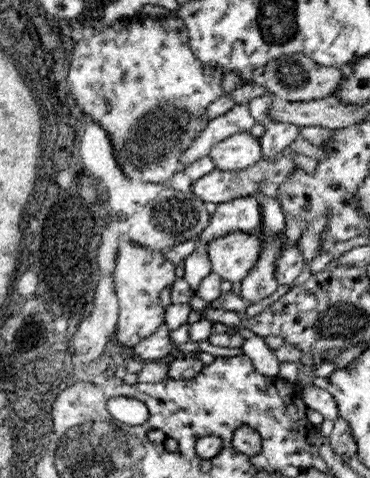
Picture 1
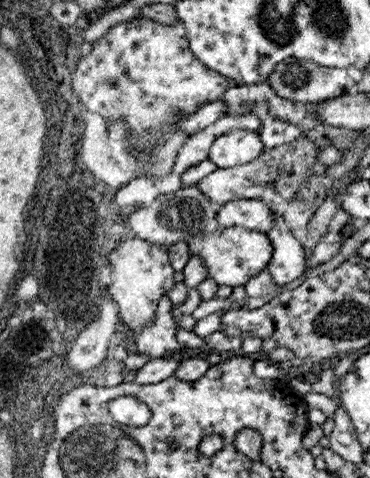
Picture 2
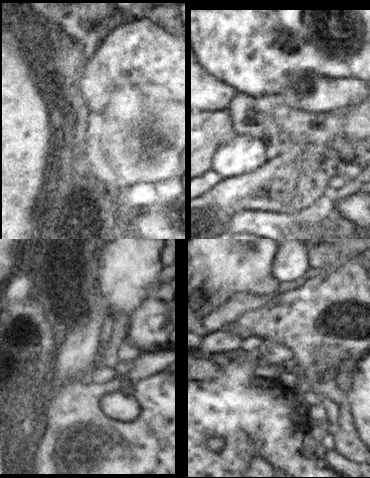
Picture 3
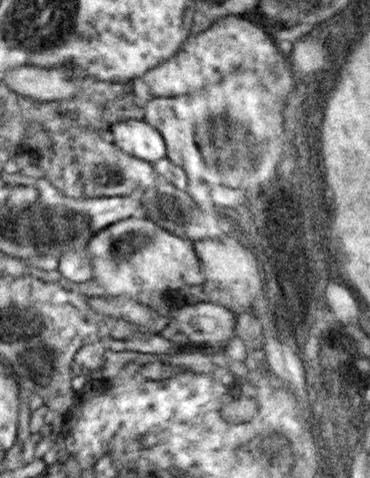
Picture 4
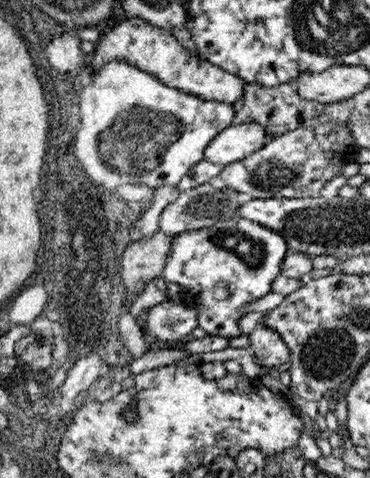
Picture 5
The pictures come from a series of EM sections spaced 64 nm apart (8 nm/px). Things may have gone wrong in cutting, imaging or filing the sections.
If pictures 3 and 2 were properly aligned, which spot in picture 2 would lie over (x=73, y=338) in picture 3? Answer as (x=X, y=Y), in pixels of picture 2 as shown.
(x=83, y=343)

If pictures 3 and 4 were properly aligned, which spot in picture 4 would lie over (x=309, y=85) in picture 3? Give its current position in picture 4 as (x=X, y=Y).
(x=68, y=74)

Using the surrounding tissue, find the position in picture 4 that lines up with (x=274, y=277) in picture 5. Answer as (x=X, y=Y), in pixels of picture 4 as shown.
(x=93, y=281)

